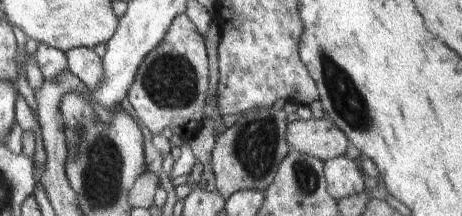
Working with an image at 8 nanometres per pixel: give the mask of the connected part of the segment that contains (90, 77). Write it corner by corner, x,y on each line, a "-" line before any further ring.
79,46
64,52
67,56
69,70
85,84
89,90
95,90
101,86
105,80
105,70
103,70
103,60
93,49

